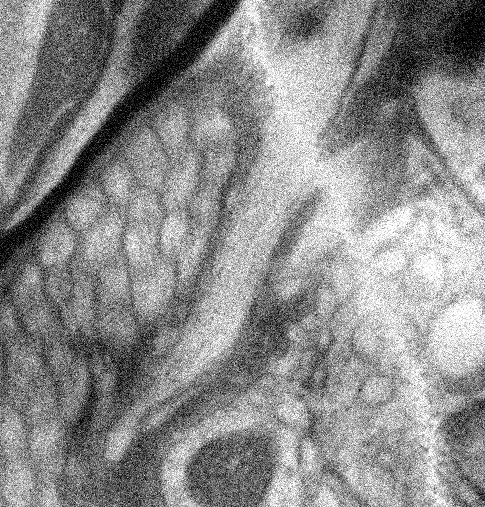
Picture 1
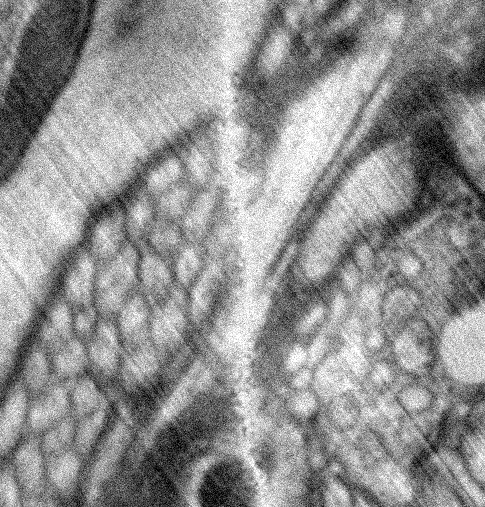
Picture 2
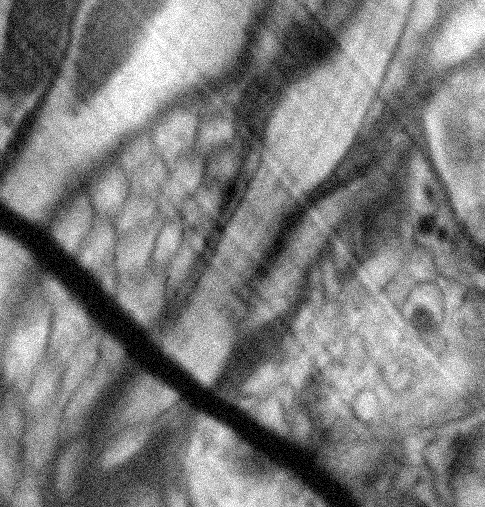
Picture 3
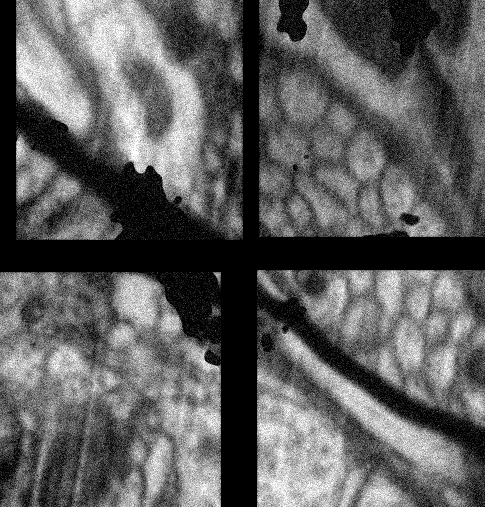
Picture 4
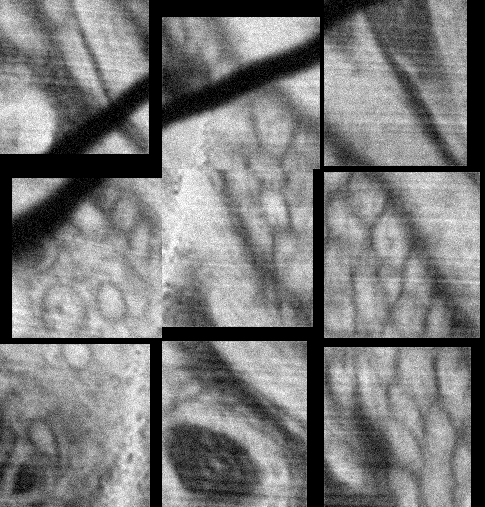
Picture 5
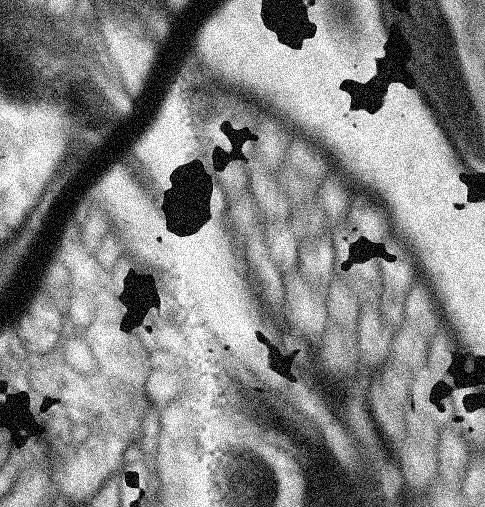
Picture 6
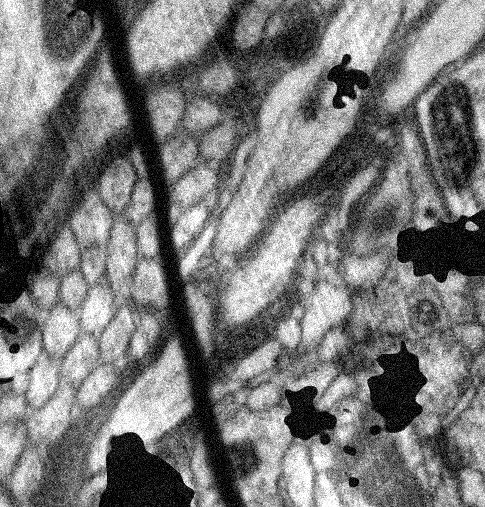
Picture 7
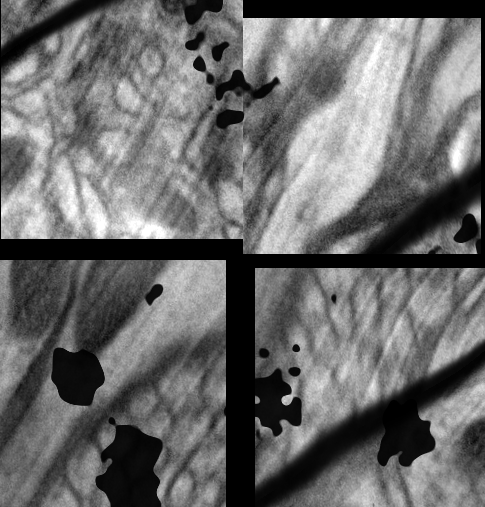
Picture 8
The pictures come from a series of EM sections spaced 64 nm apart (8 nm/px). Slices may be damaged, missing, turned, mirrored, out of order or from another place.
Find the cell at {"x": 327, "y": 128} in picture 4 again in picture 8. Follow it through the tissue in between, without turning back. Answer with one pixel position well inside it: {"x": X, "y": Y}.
{"x": 158, "y": 429}

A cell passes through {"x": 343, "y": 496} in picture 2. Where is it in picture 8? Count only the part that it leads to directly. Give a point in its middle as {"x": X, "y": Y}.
{"x": 65, "y": 179}

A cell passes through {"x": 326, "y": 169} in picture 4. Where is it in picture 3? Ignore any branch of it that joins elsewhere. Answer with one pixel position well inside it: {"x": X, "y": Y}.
{"x": 136, "y": 215}

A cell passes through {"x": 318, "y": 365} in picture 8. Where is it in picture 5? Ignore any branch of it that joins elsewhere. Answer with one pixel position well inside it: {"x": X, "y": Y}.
{"x": 415, "y": 373}

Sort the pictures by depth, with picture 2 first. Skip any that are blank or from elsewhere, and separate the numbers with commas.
2, 6, 1, 5, 3, 8, 7, 4

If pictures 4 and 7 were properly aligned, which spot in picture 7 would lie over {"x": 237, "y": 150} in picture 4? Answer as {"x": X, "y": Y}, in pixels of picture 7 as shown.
{"x": 224, "y": 142}

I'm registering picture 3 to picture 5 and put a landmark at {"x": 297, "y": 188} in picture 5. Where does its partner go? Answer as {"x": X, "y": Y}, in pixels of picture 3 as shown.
{"x": 143, "y": 230}

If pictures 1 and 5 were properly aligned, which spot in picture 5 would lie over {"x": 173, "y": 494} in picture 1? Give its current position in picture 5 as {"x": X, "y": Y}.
{"x": 277, "y": 500}

